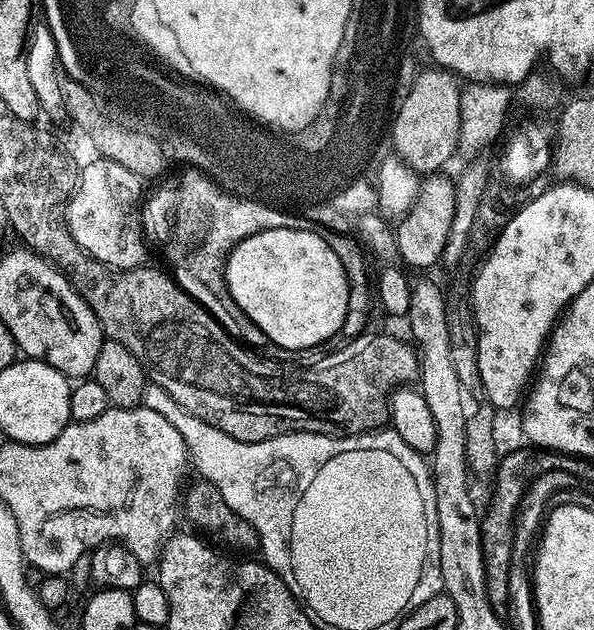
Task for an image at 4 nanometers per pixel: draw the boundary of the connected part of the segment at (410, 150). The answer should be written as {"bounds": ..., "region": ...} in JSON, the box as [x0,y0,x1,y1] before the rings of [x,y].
{"bounds":[392,70,462,174],"region":[[[433,70],[437,72],[418,71],[408,85],[405,97],[400,97],[395,108],[395,115],[392,117],[392,135],[396,139],[397,146],[404,153],[405,159],[417,168],[423,169],[425,174],[437,174],[449,159],[453,152],[458,151],[457,139],[459,138],[459,122],[461,121],[461,90],[462,85],[458,77],[448,70]]]}

